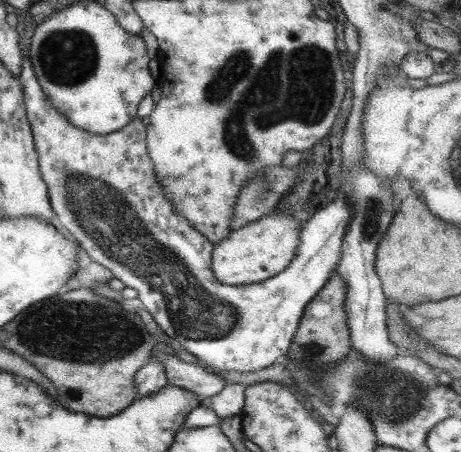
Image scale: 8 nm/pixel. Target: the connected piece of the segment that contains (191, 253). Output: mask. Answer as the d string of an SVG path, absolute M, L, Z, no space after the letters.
M28 58L22 59L19 77L23 92L26 118L30 132L32 133L34 150L38 157L38 173L43 183L47 186L48 202L53 213L55 213L55 217L57 217L56 221L62 225L65 231L68 231L67 235L69 239L77 242L77 245L85 250L87 256L89 256L94 263L107 268L107 271L113 275L114 279L118 279L125 287L135 290L135 293L137 293L136 297L141 301L143 309L153 317L153 321L163 330L163 333L173 342L181 345L181 348L185 349L187 353L191 353L191 355L197 357L199 361L211 367L213 372L209 373L218 376L219 371L238 371L239 373L257 371L258 369L263 369L263 367L271 365L279 355L283 355L290 346L291 337L299 326L305 305L308 304L308 301L315 294L319 293L319 289L322 289L323 285L329 281L329 277L333 275L336 269L339 256L341 255L339 247L341 247L345 226L350 218L350 209L348 208L348 201L344 199L344 193L339 192L333 201L326 206L322 206L320 210L317 210L301 225L297 250L295 250L295 254L293 254L293 260L289 261L289 265L287 265L285 269L282 269L280 273L255 284L221 285L221 283L213 277L213 273L211 273L211 253L214 246L209 244L206 237L203 237L196 229L193 229L193 226L189 225L188 221L185 221L185 219L172 209L172 205L168 202L168 199L162 195L162 191L160 191L160 185L158 185L158 181L156 181L151 160L146 152L146 126L143 125L141 118L131 118L121 129L103 135L92 134L82 129L77 129L67 121L67 118L62 113L59 113L54 106L49 103L49 100L39 87Z

